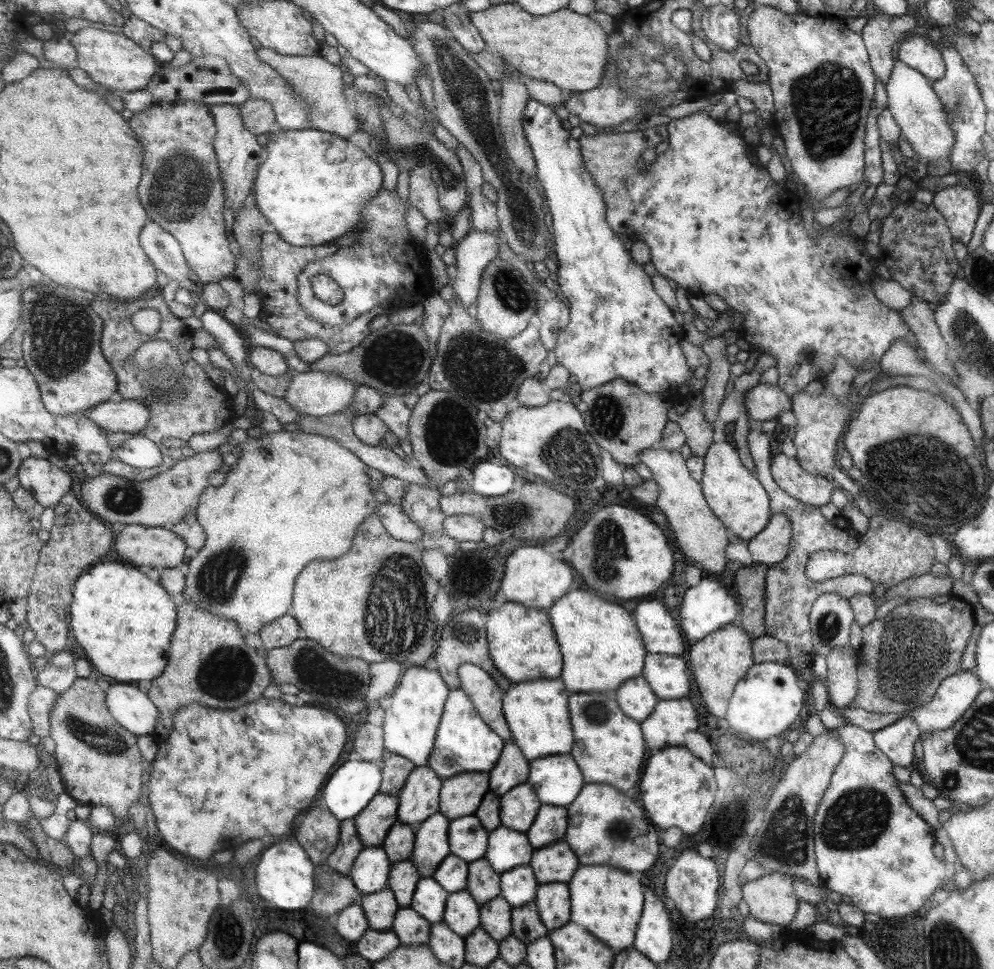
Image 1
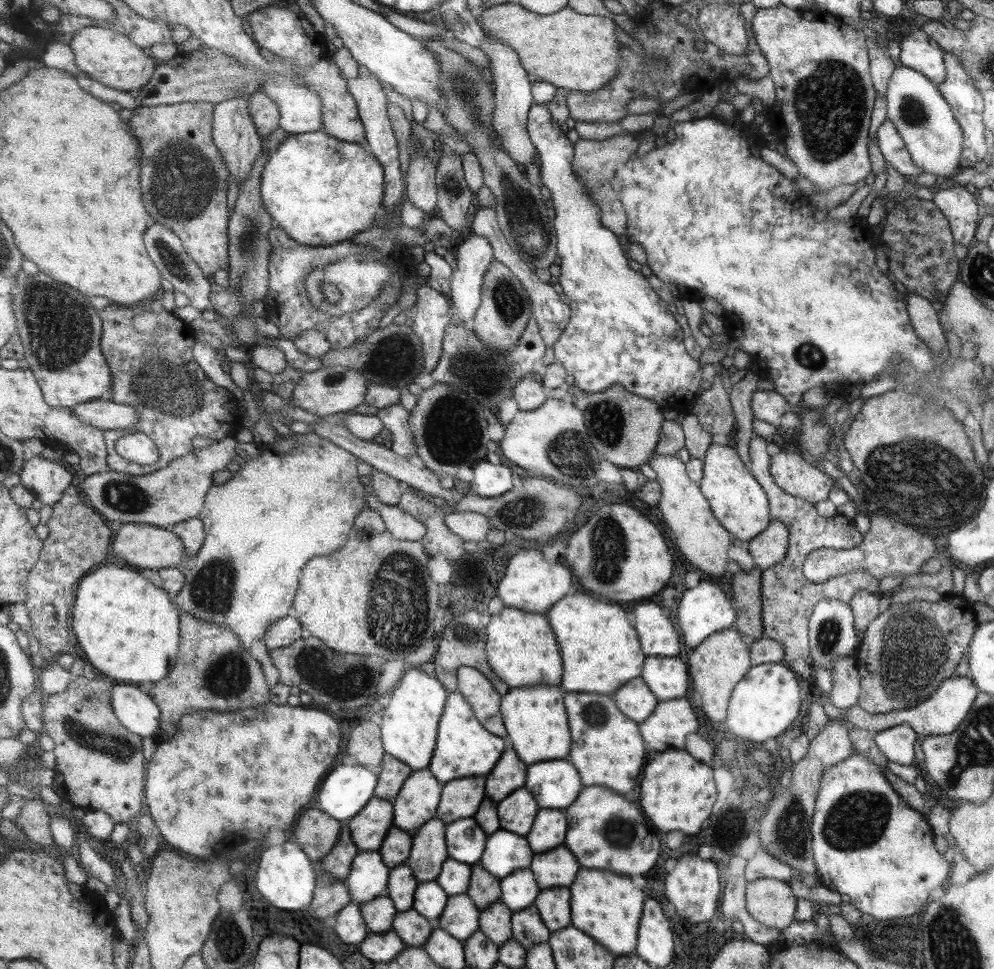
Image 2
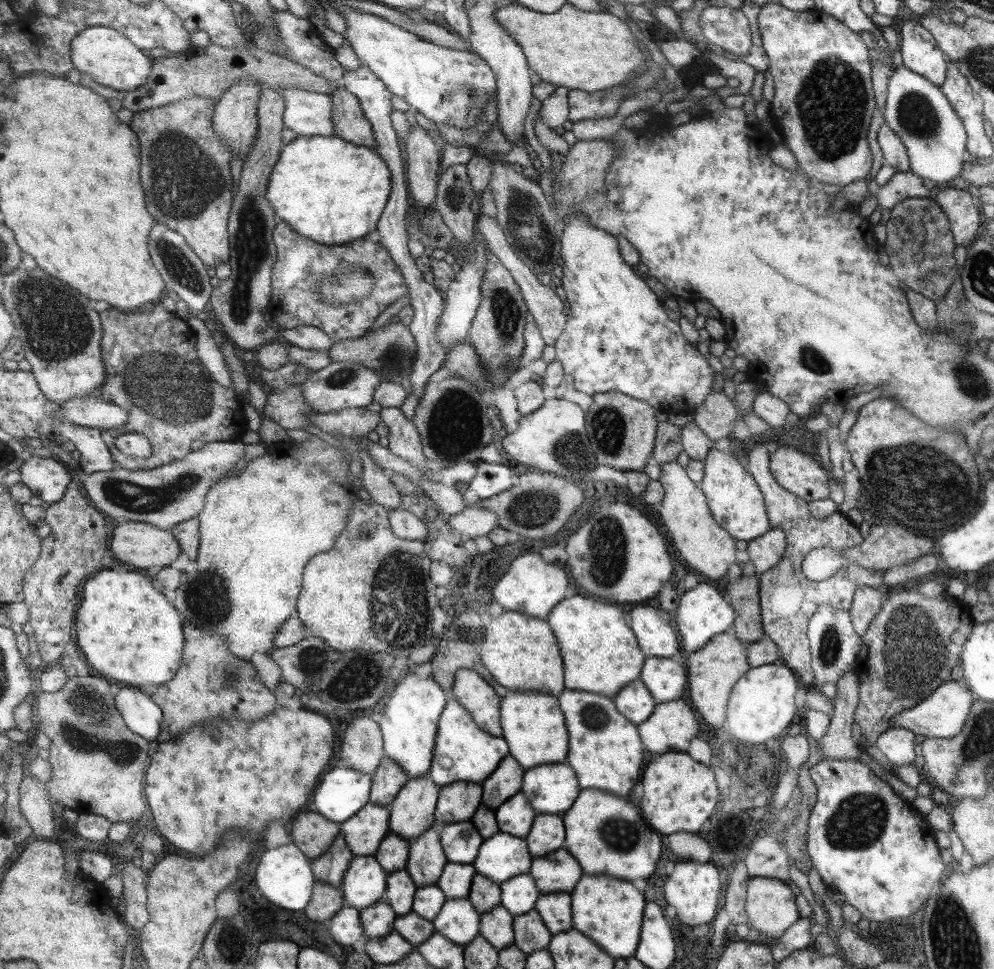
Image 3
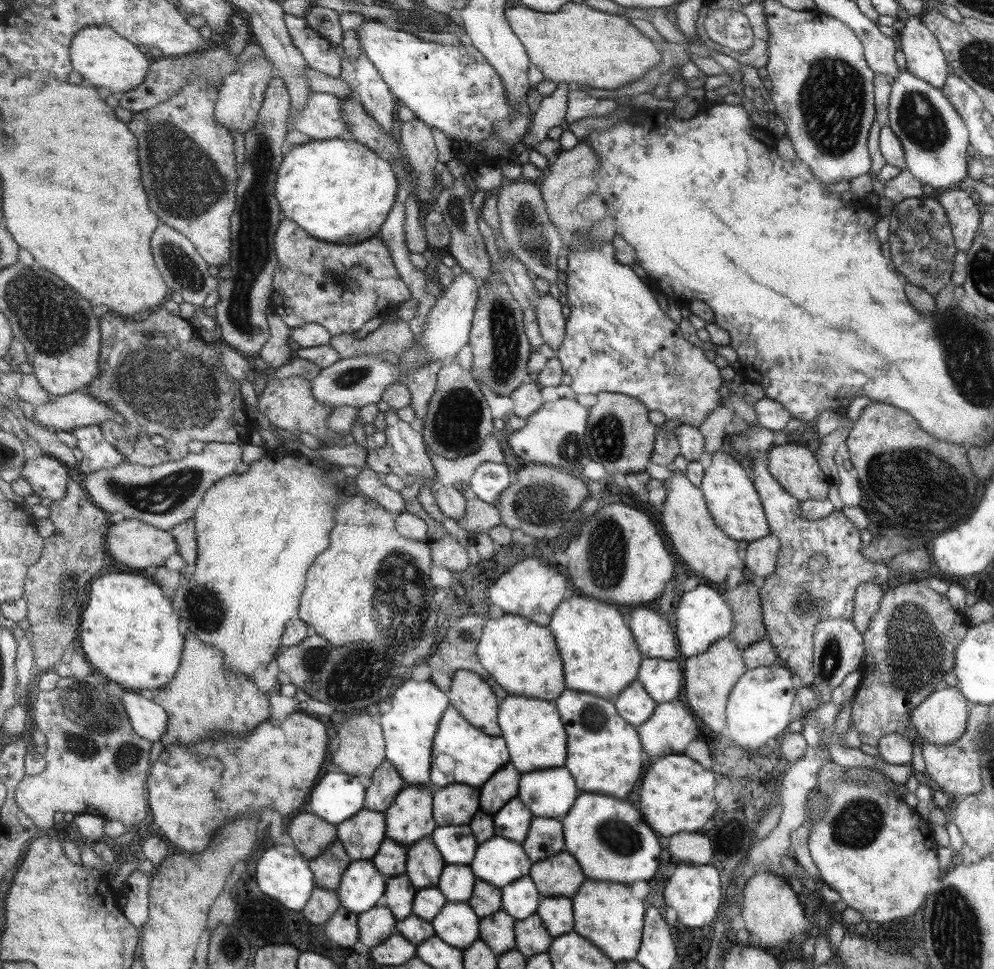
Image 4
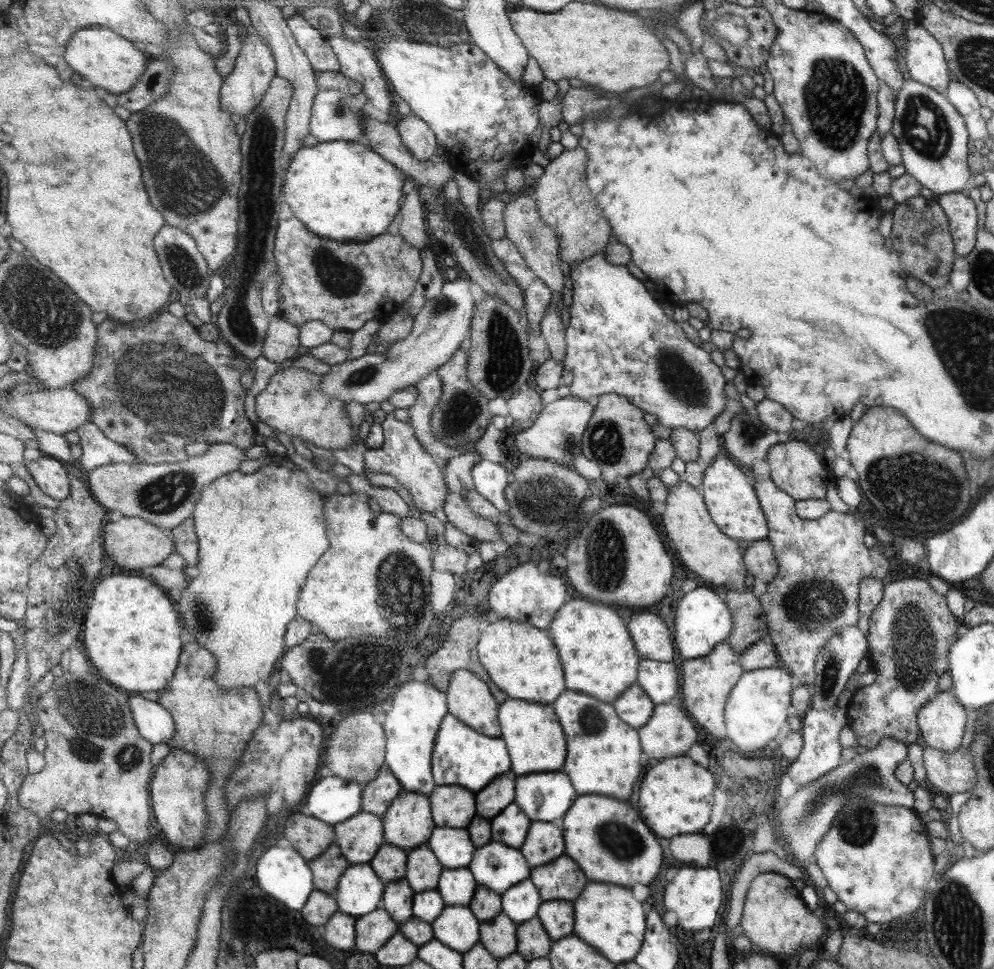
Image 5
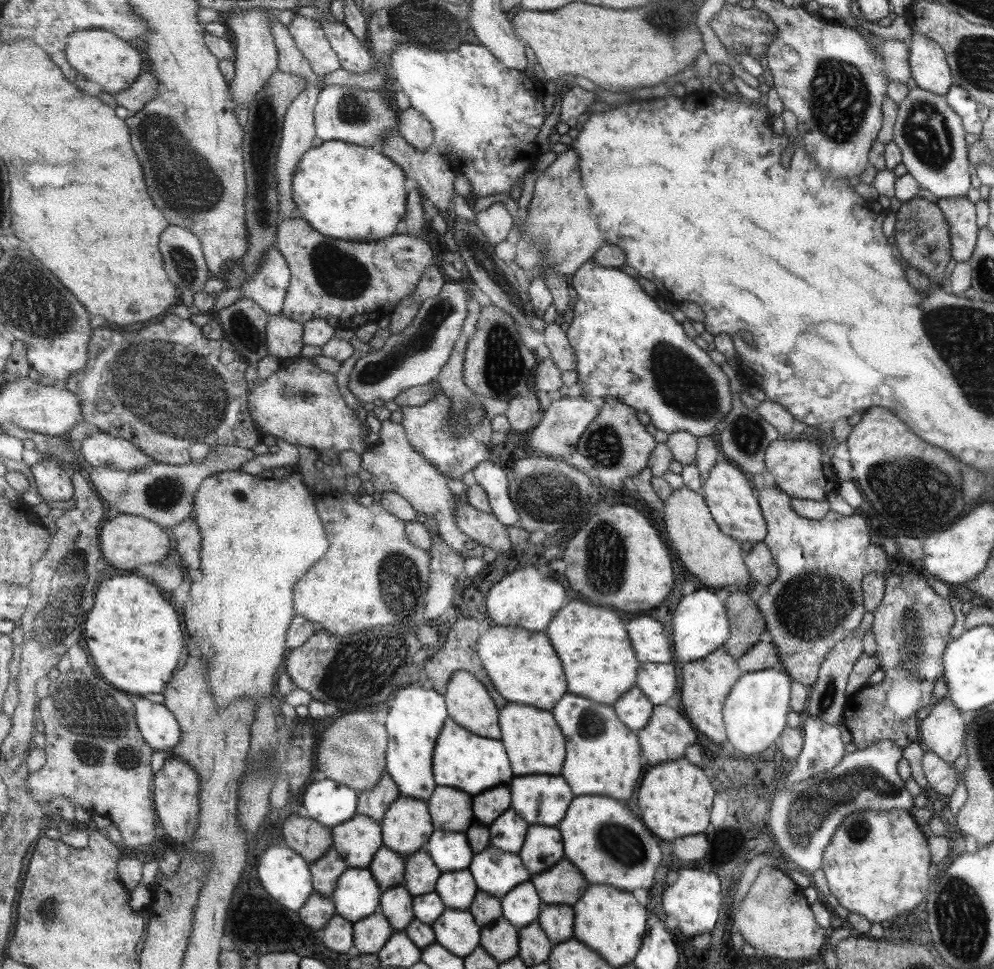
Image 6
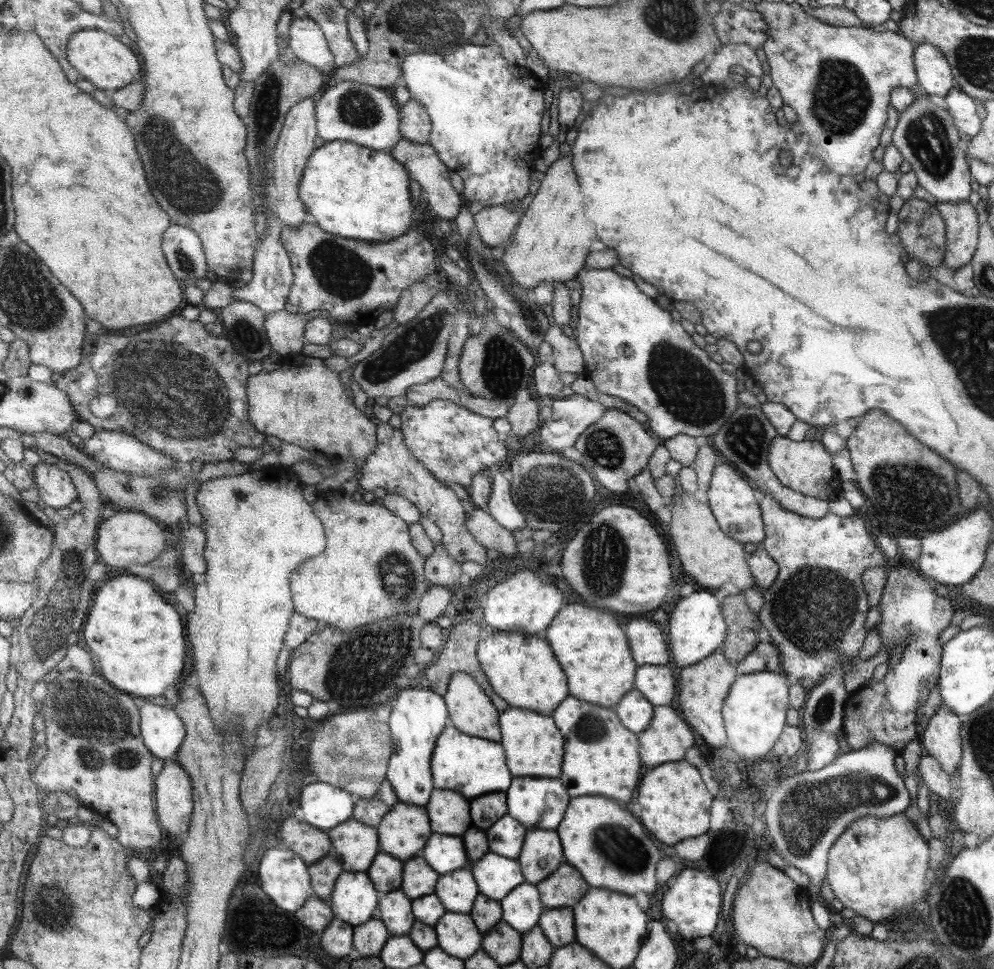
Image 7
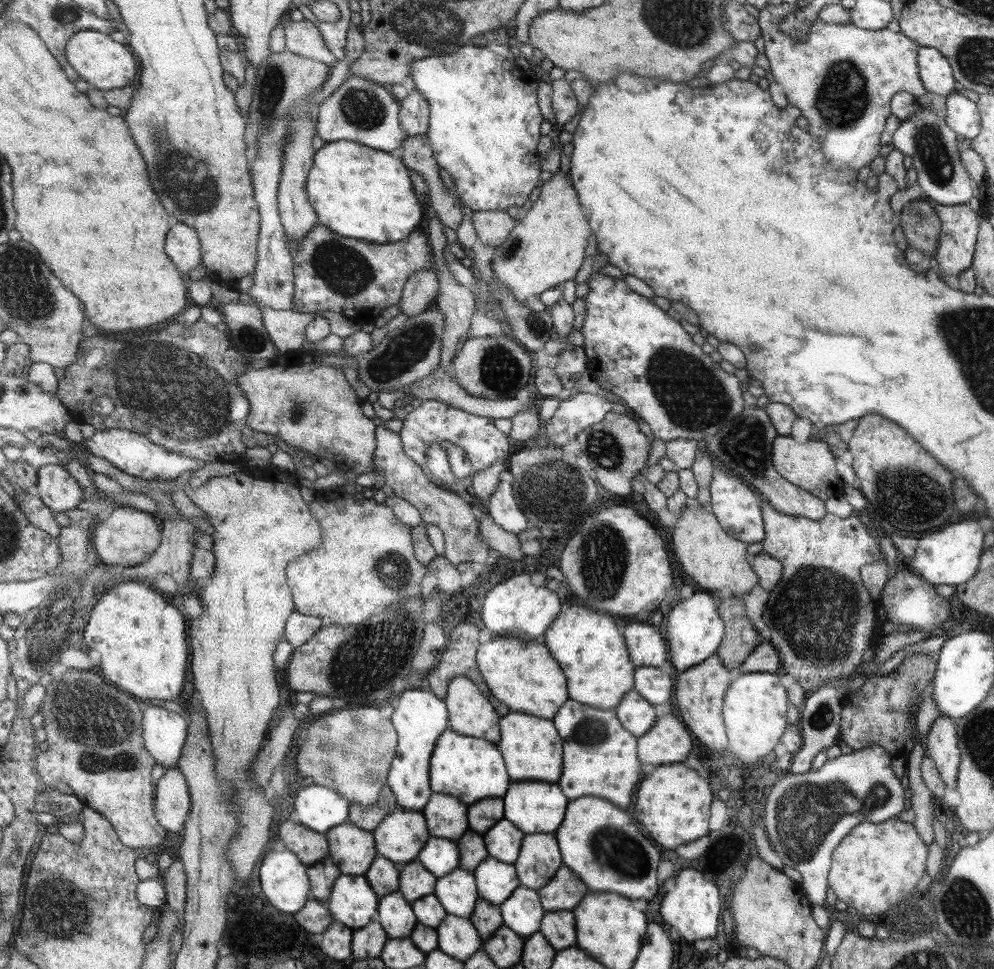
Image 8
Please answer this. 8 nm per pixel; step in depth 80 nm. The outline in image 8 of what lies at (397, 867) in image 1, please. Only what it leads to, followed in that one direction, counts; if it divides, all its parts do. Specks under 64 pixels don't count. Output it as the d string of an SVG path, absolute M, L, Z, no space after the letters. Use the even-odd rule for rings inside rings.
M401 891L385 895L380 899L377 920L391 939L410 937L420 922L413 905Z

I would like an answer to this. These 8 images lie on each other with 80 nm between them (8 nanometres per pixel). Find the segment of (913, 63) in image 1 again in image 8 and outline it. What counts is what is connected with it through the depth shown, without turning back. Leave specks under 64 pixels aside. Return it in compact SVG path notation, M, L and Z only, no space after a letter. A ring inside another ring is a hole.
M918 47L918 77L926 92L947 96L957 87L949 61L935 48Z

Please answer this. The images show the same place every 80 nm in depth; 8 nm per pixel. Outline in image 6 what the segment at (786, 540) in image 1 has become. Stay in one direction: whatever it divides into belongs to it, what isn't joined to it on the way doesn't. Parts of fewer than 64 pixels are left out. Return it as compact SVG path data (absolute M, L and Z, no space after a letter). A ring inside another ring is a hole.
M763 541L755 543L746 556L746 569L750 573L752 583L768 586L778 576L778 567L774 563L770 549L763 544Z

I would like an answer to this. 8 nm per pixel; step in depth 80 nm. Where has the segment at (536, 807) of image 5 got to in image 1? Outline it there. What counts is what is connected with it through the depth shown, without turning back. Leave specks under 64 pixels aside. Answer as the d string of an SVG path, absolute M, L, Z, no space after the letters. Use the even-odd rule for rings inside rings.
M570 753L545 755L543 760L530 760L526 783L533 787L542 804L566 807L574 802L583 786L582 772Z

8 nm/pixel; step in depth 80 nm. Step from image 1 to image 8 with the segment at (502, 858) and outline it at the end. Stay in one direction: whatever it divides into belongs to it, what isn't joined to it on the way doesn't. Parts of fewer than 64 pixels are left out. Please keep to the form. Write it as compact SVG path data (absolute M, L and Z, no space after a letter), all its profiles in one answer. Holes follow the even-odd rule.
M489 855L474 870L480 898L499 906L507 896L519 887L519 876L516 868L505 861Z

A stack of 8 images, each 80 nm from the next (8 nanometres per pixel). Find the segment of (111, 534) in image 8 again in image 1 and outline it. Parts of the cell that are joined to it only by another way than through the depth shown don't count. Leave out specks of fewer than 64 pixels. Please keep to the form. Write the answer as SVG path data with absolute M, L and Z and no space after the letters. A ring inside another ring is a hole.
M128 524L119 533L115 548L125 562L140 569L162 566L175 568L181 562L188 562L185 550L188 544L183 537L172 530Z

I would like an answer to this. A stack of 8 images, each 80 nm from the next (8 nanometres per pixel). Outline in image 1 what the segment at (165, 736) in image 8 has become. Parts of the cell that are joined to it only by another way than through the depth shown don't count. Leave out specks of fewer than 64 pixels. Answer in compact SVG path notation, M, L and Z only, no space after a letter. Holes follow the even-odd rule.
M117 684L106 691L106 704L115 720L137 737L151 735L155 730L159 707L139 688Z

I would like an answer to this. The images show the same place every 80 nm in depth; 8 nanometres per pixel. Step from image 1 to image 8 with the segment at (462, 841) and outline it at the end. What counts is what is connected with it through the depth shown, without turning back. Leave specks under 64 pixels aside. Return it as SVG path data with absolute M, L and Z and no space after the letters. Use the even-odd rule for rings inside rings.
M432 836L418 856L418 860L440 879L461 866L462 850L458 841Z

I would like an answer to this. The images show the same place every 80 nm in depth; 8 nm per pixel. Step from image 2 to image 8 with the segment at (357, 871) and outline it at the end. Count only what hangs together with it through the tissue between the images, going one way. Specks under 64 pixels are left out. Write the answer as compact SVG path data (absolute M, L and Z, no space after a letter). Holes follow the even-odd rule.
M342 874L326 904L335 921L355 930L365 928L377 919L380 899L366 875Z

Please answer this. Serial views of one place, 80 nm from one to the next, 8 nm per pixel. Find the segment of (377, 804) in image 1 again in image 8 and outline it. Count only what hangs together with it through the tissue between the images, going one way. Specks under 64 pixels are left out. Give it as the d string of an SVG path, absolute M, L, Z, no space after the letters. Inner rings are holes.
M351 822L333 827L327 834L331 858L342 874L363 876L378 858L374 831L362 829Z

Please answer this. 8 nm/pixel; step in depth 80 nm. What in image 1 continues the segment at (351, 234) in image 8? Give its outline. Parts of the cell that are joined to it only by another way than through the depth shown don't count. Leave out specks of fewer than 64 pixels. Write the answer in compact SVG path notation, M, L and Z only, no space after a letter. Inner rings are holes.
M276 128L268 139L262 167L254 185L256 204L277 232L289 243L298 247L314 247L331 243L335 238L357 228L366 204L379 196L384 184L384 172L378 162L371 160L361 145L322 132L318 129L283 130Z

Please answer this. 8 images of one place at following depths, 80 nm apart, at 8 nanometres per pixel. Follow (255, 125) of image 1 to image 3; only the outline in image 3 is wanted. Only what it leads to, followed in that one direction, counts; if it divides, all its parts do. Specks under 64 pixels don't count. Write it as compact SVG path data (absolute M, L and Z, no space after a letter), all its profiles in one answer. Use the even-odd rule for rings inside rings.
M279 88L263 89L258 102L258 120L259 133L255 139L255 145L251 147L251 153L244 160L243 169L239 186L239 194L235 198L235 208L232 208L228 231L230 232L231 247L231 275L224 281L216 283L216 288L212 294L210 302L212 317L217 321L220 330L226 334L233 343L236 343L236 350L246 351L253 350L257 344L261 342L269 343L275 338L279 332L266 321L266 316L262 313L262 308L268 307L272 300L274 283L273 272L274 267L278 263L278 245L274 239L274 230L278 226L278 215L275 212L274 205L270 203L267 197L269 192L271 175L274 168L281 158L283 146L281 144L281 130L286 128L284 116L286 112L286 100L282 96Z

